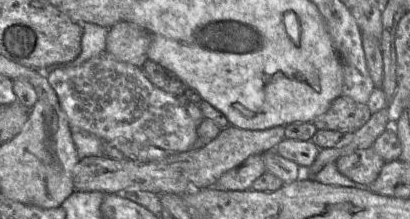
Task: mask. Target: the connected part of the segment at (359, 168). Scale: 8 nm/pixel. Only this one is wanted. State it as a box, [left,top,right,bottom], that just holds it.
[336,147,385,188]

